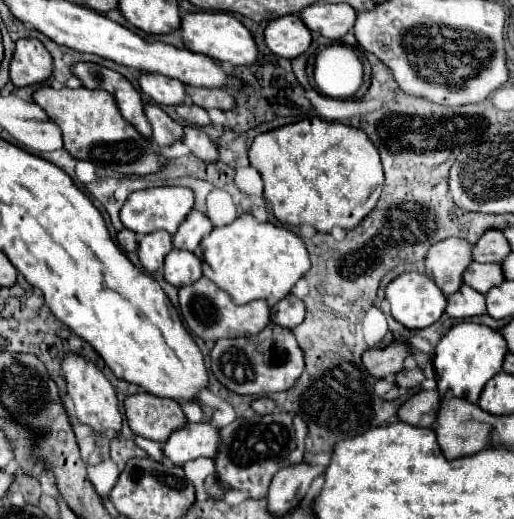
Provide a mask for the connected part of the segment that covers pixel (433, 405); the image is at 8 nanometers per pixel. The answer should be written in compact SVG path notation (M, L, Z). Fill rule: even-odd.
M420 390L410 400L406 400L398 410L398 420L416 426L434 426L442 396L438 390Z

